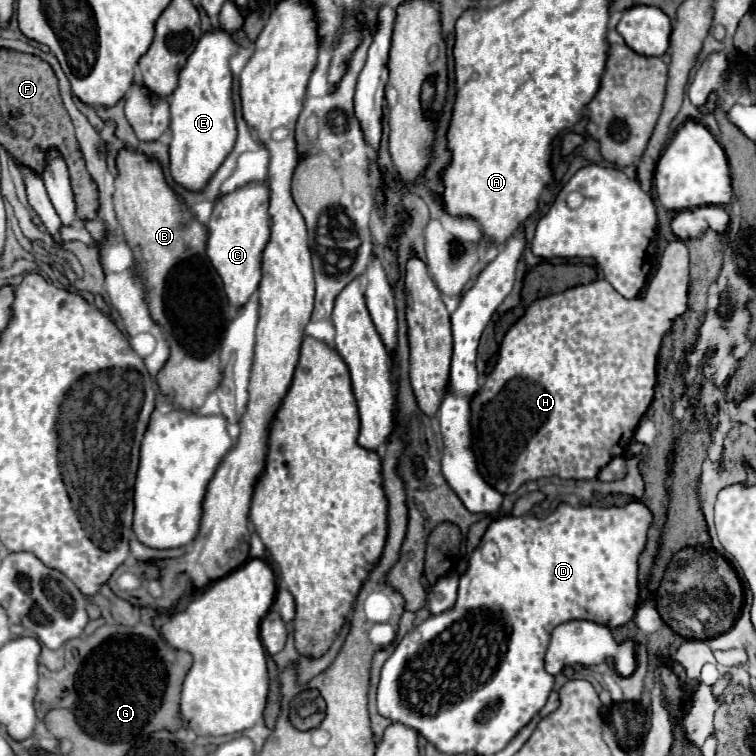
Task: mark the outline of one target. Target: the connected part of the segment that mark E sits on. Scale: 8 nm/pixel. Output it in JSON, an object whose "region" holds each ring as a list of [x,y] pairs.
{"region":[[[212,28],[202,34],[196,50],[188,56],[180,70],[180,84],[170,94],[172,112],[172,142],[170,142],[170,172],[172,178],[190,188],[202,190],[236,142],[236,118],[232,102],[232,72],[230,56],[238,52],[238,44],[230,32]]]}

